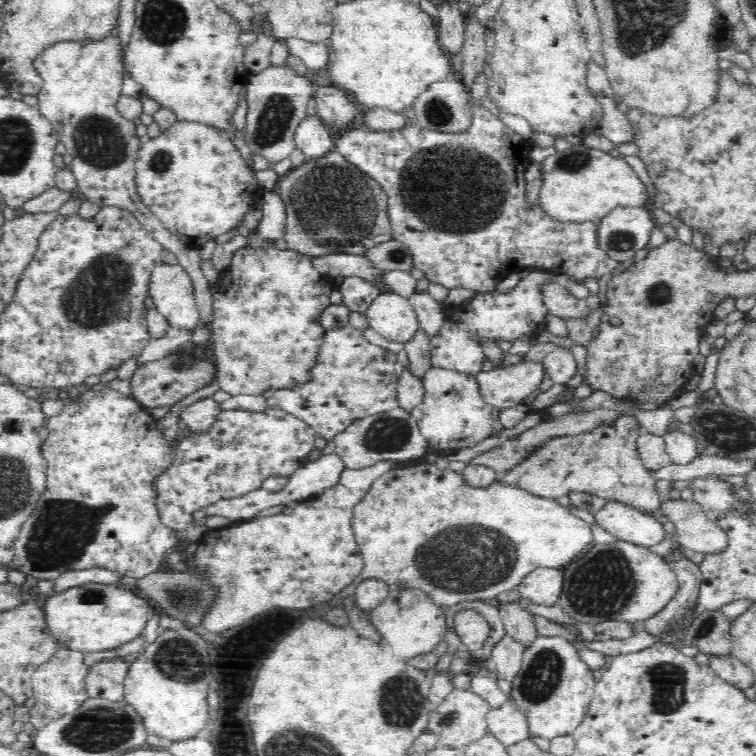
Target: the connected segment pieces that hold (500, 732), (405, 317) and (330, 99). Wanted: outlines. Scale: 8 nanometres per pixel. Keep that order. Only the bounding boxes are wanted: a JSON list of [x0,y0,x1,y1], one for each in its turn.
[[485,702,530,748],[362,293,419,350],[313,86,367,134]]

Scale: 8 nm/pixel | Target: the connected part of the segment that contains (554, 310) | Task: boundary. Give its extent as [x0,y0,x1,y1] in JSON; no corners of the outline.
[543,282,592,322]

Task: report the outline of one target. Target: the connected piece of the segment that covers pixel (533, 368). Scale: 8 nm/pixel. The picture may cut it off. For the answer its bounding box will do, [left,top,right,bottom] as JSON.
[476,360,545,415]

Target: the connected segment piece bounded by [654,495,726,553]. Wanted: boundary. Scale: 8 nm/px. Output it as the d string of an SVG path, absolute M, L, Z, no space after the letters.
M663 495L654 514L664 516L668 522L672 522L681 549L707 553L718 550L725 544L724 531L704 514L694 500Z

